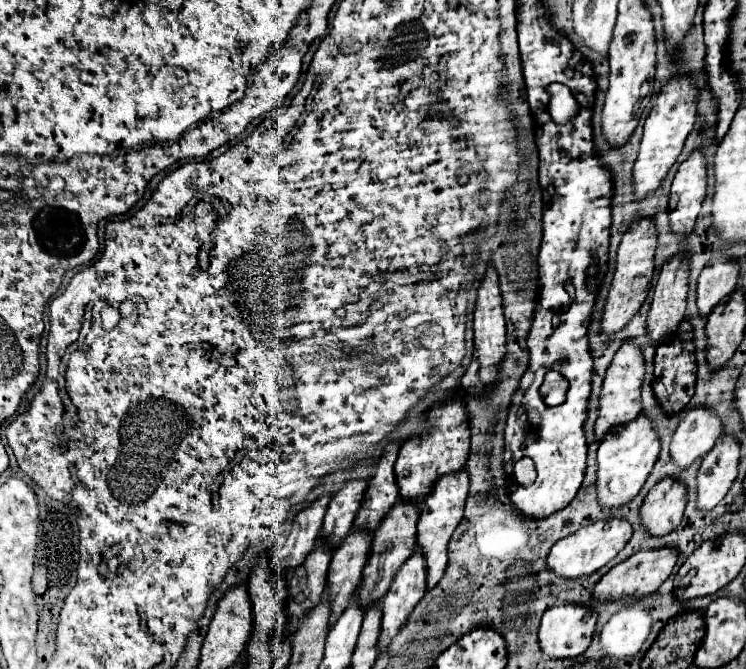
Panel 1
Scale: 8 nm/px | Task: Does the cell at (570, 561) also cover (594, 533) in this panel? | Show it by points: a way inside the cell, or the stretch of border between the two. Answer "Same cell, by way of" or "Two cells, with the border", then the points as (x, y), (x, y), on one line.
Same cell, by way of (579, 546)

